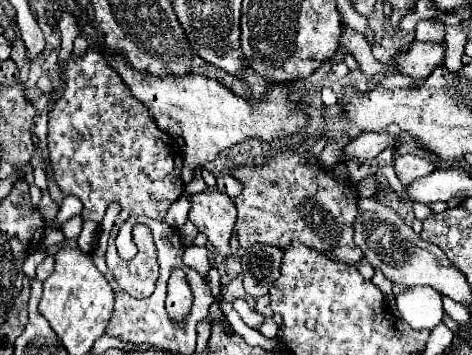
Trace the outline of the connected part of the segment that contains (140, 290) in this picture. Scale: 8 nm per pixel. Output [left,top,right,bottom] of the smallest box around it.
[48,47,184,299]

